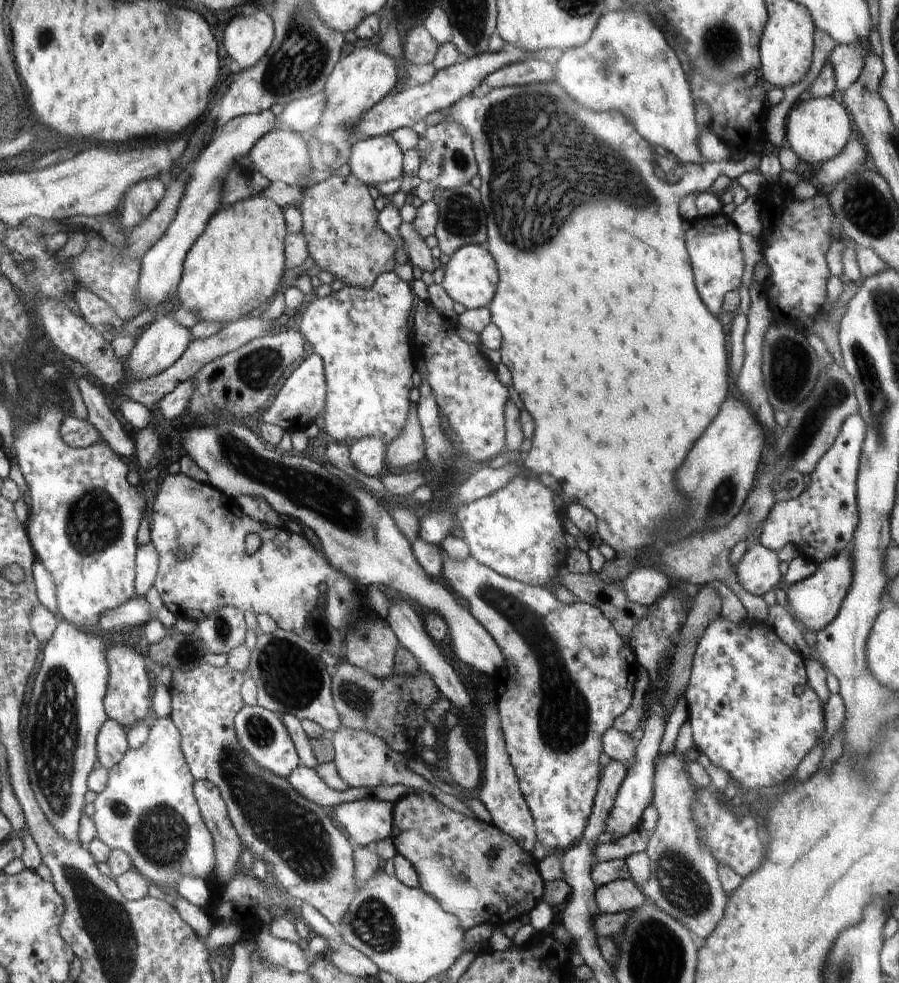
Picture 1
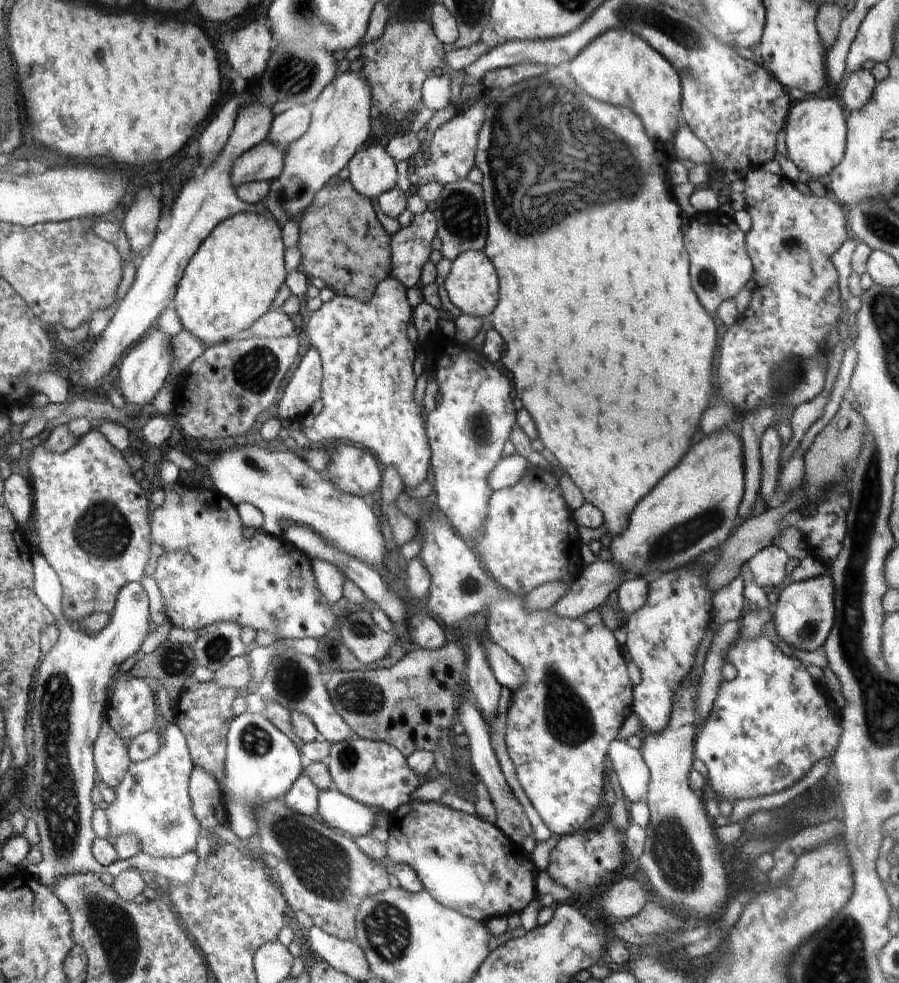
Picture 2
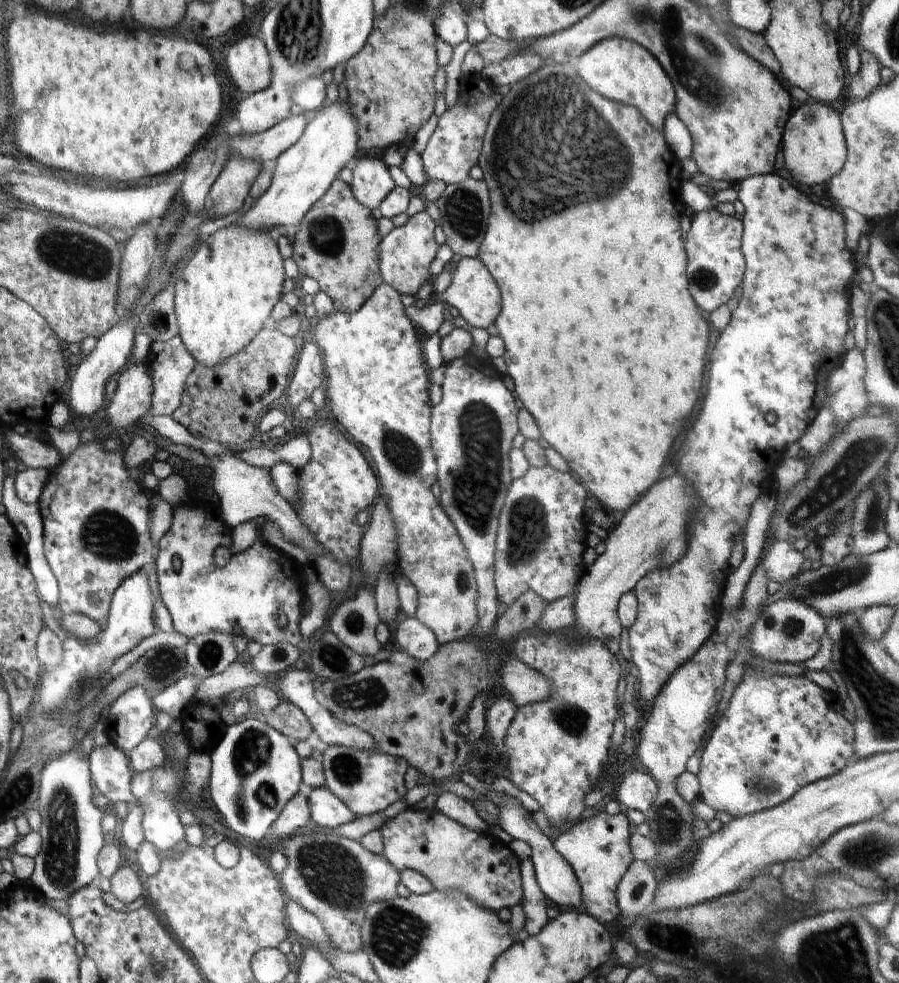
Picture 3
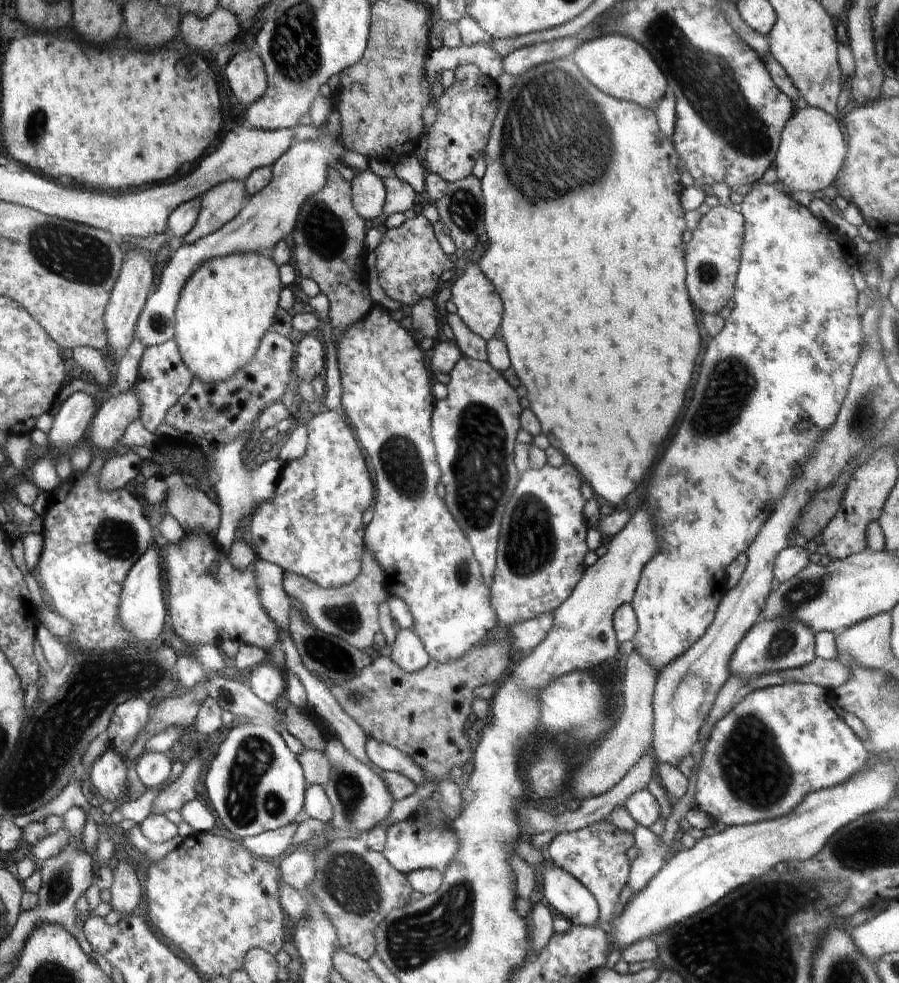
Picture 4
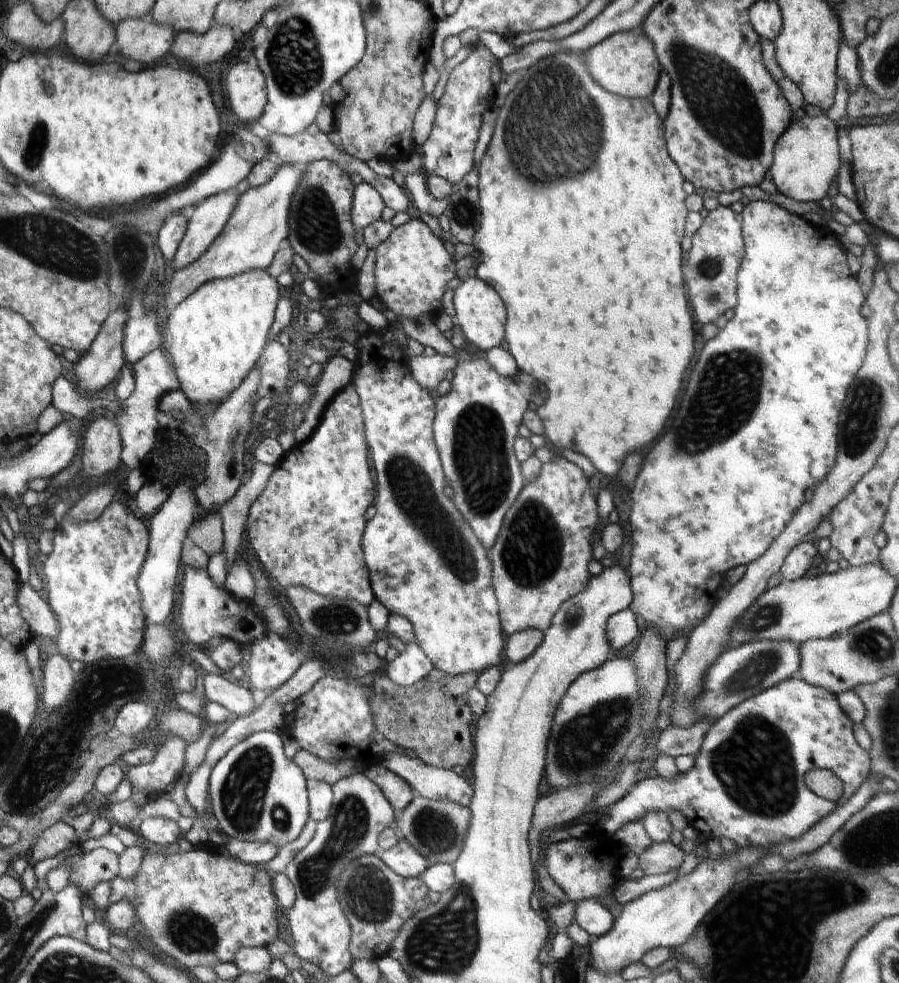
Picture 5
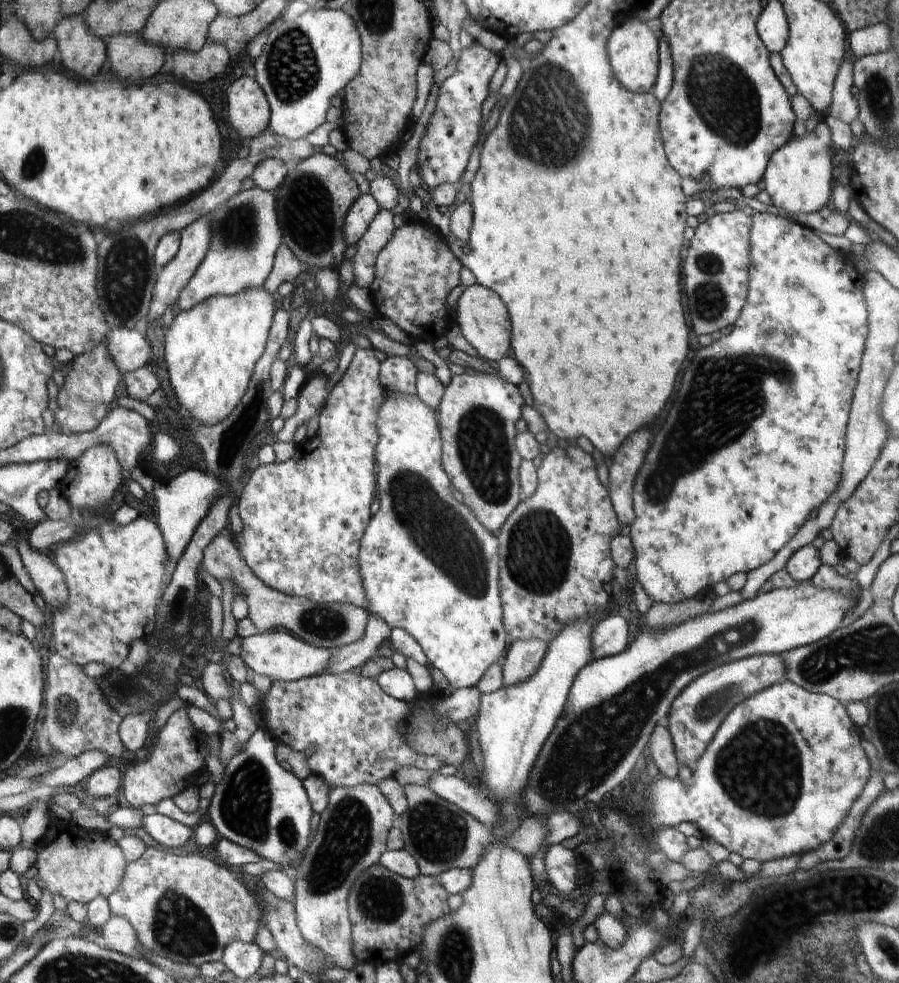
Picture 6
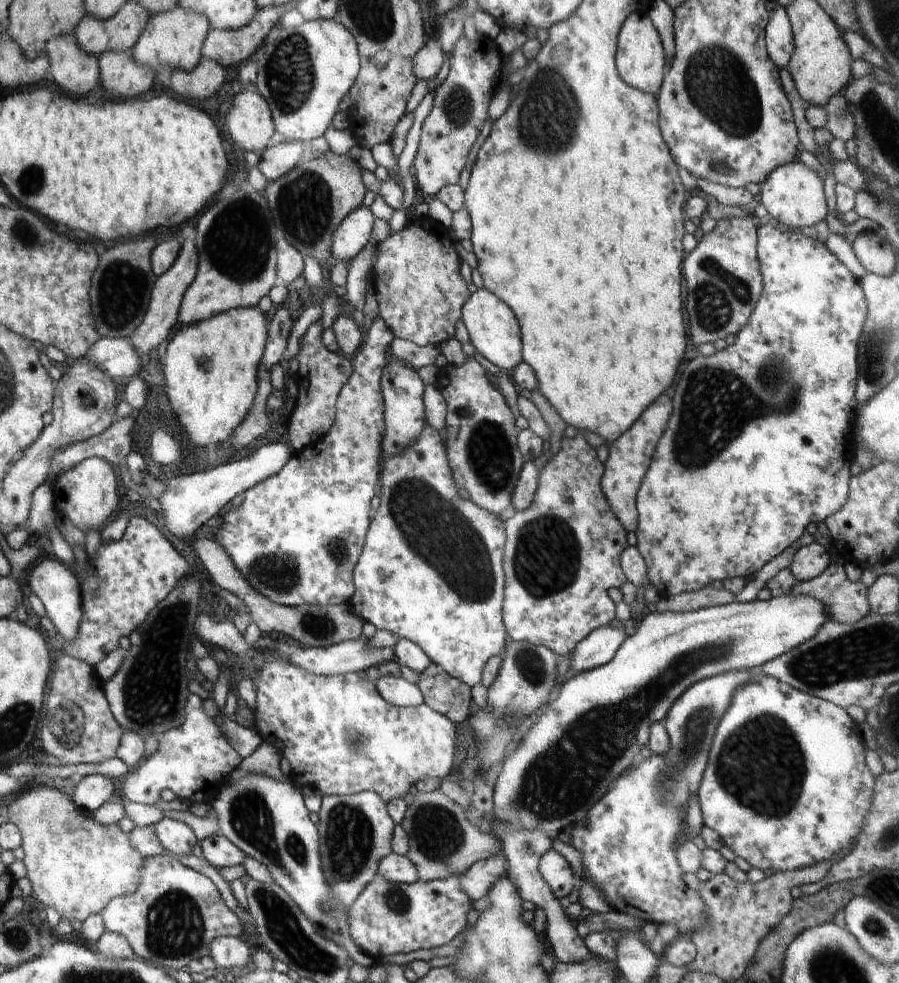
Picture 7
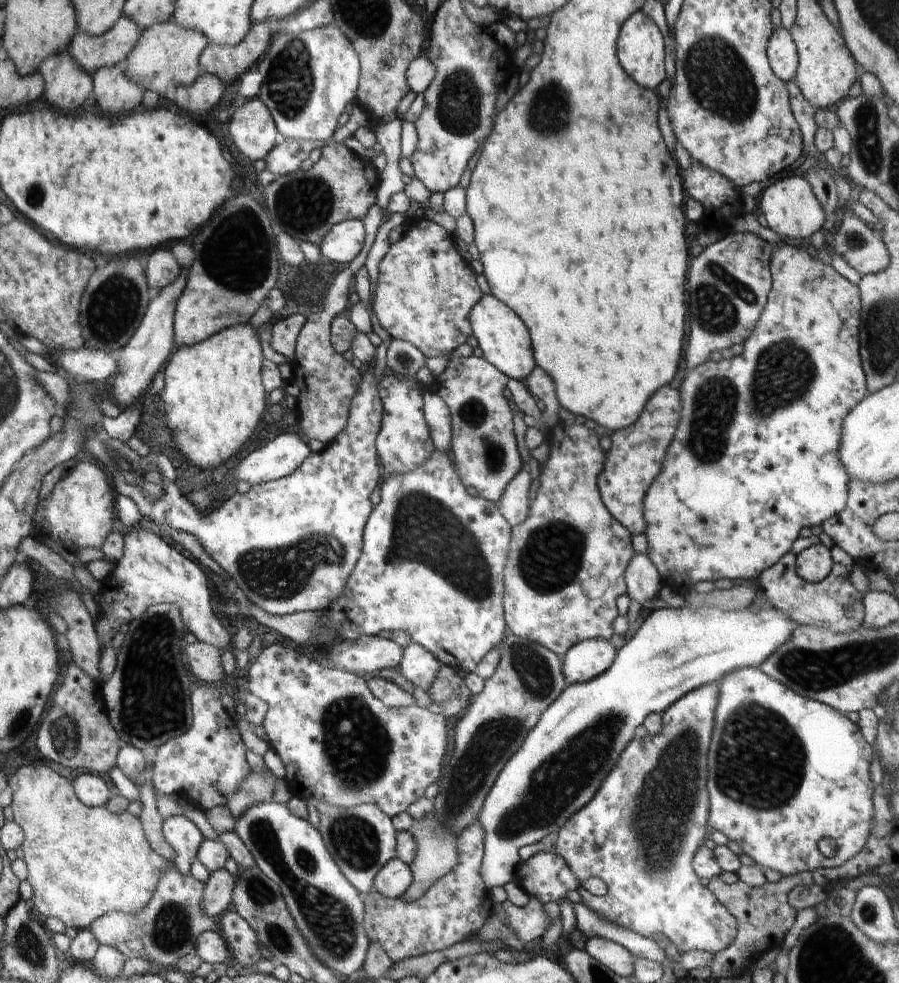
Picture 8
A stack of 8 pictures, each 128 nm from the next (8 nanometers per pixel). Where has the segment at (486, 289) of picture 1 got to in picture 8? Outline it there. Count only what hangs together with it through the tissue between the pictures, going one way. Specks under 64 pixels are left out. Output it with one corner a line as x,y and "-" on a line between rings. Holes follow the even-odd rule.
483,294
480,301
470,310
468,321
471,325
471,334
476,337
484,353
483,358
506,377
524,381
535,366
530,350
530,336
524,322
500,300
486,294

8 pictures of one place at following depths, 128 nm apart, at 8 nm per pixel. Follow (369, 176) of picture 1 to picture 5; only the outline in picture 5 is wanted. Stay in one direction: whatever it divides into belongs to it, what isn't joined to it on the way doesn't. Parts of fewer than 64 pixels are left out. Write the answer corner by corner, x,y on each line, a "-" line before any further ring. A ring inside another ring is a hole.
362,182
355,185
350,216
354,230
362,231
372,222
383,218
384,207
382,196
370,184

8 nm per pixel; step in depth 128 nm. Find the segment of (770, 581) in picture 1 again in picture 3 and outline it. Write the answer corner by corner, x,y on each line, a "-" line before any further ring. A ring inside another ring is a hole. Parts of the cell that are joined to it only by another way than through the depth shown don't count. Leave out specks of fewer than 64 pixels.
788,541
772,542
762,558
765,578
778,584
784,584
798,574
802,563
802,552
797,552

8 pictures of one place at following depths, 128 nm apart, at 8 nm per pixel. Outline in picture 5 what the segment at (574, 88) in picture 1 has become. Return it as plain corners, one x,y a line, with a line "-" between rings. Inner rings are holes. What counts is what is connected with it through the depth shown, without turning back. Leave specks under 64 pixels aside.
640,29
616,32
591,46
586,52
586,64
590,68
592,78
596,78
600,86
624,98
650,97
658,84
661,70
652,40

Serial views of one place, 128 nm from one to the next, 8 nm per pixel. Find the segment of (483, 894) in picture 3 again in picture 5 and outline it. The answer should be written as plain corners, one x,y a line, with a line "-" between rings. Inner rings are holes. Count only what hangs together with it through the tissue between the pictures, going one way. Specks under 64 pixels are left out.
400,837
400,842
389,848
378,852
380,860
396,874
403,876
404,878
422,876
424,871
428,867
426,858
420,856
419,852
416,852
407,840

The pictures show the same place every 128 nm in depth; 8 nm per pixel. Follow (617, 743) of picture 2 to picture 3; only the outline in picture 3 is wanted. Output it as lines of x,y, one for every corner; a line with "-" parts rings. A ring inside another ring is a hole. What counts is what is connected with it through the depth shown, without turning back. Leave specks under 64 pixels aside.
638,770
624,774
624,779
618,786
618,799
623,808
645,813
652,806
658,792
652,777

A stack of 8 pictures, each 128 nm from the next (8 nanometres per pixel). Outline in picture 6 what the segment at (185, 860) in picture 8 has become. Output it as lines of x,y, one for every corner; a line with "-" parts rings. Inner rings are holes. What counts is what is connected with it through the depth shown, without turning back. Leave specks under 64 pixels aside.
160,813
146,815
143,828
158,844
167,848
184,846
194,831
189,826

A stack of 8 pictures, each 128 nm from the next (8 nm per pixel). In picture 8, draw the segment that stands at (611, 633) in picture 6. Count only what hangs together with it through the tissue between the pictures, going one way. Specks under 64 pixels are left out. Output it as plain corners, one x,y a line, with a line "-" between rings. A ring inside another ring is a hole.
587,639
581,641
568,650
563,662
563,676
570,683
582,683
597,678
612,665
616,652
610,640

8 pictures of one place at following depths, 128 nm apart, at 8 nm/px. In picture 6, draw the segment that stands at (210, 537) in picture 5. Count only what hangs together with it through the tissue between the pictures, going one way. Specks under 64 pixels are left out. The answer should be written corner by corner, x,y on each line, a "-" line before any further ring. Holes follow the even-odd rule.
218,534
204,549
202,565
204,570
216,580
230,578
234,582
236,590
246,597
249,610
247,617
252,620
258,633
282,626
290,630
294,636
298,636
300,640
330,650
358,642
365,636
369,615
367,610
353,604
314,602
309,598
284,594
274,587
266,586
244,562
238,548
234,545
232,536

